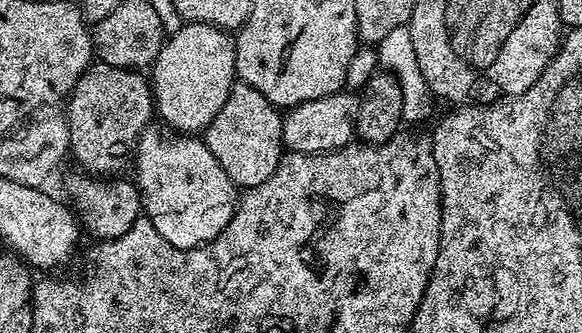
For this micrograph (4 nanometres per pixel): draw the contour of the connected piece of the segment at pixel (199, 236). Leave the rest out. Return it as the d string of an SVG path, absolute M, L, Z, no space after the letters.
M143 130L136 142L134 185L140 191L140 205L154 228L158 228L161 236L175 249L189 250L195 246L203 246L206 242L214 241L226 228L226 224L230 224L236 211L238 187L230 180L230 176L226 176L226 172L222 172L222 164L214 160L210 148L206 148L199 137L177 136L175 133L160 130Z

